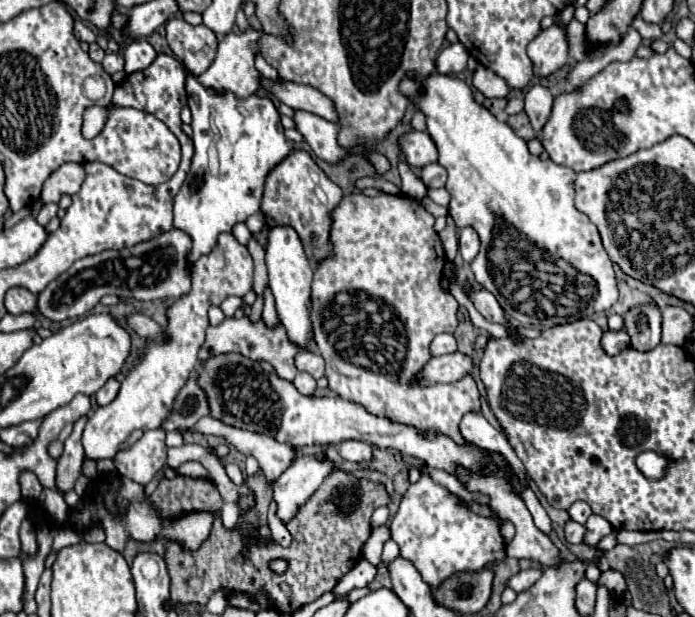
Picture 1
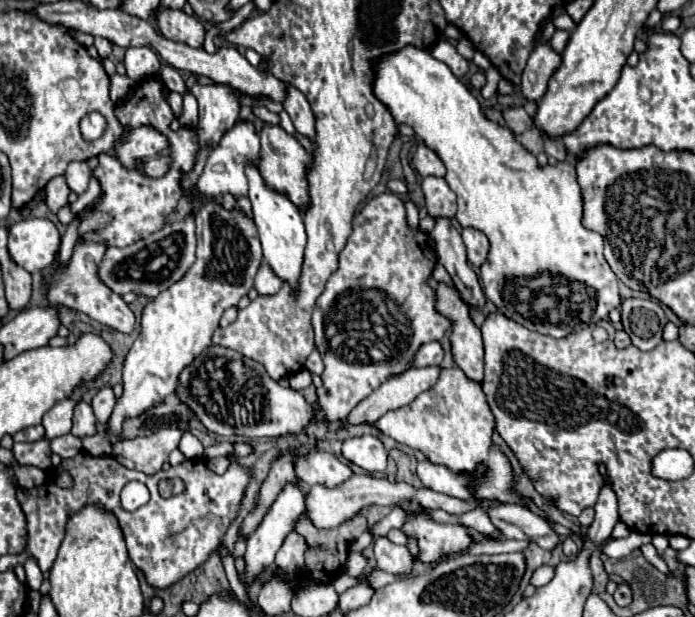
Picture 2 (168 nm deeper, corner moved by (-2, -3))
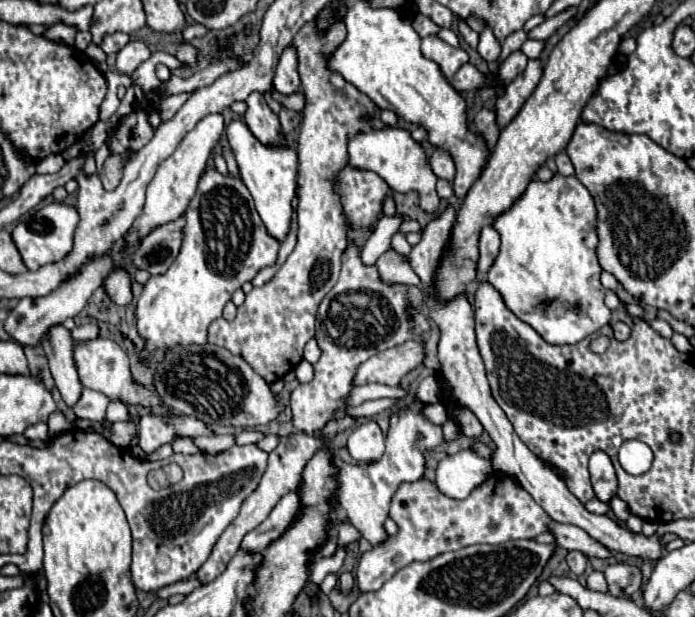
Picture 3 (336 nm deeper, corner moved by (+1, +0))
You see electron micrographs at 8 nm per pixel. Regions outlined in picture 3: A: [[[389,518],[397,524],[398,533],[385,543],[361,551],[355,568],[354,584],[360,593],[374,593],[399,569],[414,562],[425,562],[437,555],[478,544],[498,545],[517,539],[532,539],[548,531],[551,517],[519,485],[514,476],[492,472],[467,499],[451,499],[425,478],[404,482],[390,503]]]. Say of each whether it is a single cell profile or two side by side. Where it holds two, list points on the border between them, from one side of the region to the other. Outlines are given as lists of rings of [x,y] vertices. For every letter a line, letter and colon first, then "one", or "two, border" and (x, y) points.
A: one

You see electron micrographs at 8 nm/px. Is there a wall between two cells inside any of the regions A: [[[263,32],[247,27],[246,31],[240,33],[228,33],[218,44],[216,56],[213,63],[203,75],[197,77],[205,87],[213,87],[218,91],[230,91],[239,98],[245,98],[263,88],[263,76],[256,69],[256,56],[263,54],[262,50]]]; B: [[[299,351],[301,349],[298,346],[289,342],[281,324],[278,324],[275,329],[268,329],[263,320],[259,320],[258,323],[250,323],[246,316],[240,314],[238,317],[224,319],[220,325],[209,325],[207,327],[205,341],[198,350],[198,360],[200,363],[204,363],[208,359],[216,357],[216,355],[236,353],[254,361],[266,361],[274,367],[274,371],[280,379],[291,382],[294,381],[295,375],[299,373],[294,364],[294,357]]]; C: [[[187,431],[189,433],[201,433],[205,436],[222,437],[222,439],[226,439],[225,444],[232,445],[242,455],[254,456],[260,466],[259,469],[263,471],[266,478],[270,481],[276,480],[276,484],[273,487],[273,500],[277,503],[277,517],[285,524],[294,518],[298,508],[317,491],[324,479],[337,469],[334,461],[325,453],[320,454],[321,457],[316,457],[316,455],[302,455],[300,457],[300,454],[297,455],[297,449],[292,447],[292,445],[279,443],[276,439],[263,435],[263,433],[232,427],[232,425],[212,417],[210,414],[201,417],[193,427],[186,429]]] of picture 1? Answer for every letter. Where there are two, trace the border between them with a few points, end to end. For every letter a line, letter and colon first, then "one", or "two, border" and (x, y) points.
A: one
B: one
C: two, border (296, 454), (292, 462), (276, 480)

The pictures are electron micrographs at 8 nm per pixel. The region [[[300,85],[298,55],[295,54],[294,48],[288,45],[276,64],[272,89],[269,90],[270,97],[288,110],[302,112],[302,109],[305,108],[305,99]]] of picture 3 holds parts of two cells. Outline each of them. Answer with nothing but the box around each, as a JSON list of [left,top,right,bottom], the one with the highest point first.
[[272,45,301,95],[269,88,305,112]]

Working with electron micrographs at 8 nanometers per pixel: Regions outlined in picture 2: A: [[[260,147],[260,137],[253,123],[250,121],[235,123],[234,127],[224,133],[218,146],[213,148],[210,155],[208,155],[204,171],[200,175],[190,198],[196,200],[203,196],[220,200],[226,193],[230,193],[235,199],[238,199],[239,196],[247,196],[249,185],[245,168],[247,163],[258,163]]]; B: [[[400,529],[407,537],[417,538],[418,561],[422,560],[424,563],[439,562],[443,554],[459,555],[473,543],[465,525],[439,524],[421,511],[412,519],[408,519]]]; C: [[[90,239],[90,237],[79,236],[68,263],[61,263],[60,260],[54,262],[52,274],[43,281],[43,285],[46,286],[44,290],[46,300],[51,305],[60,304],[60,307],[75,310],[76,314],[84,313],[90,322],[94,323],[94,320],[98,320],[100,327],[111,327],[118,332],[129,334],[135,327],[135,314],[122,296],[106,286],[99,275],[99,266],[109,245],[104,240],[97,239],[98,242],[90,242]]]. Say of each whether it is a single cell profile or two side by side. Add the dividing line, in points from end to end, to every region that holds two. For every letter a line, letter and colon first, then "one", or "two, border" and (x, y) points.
A: one
B: one
C: one

